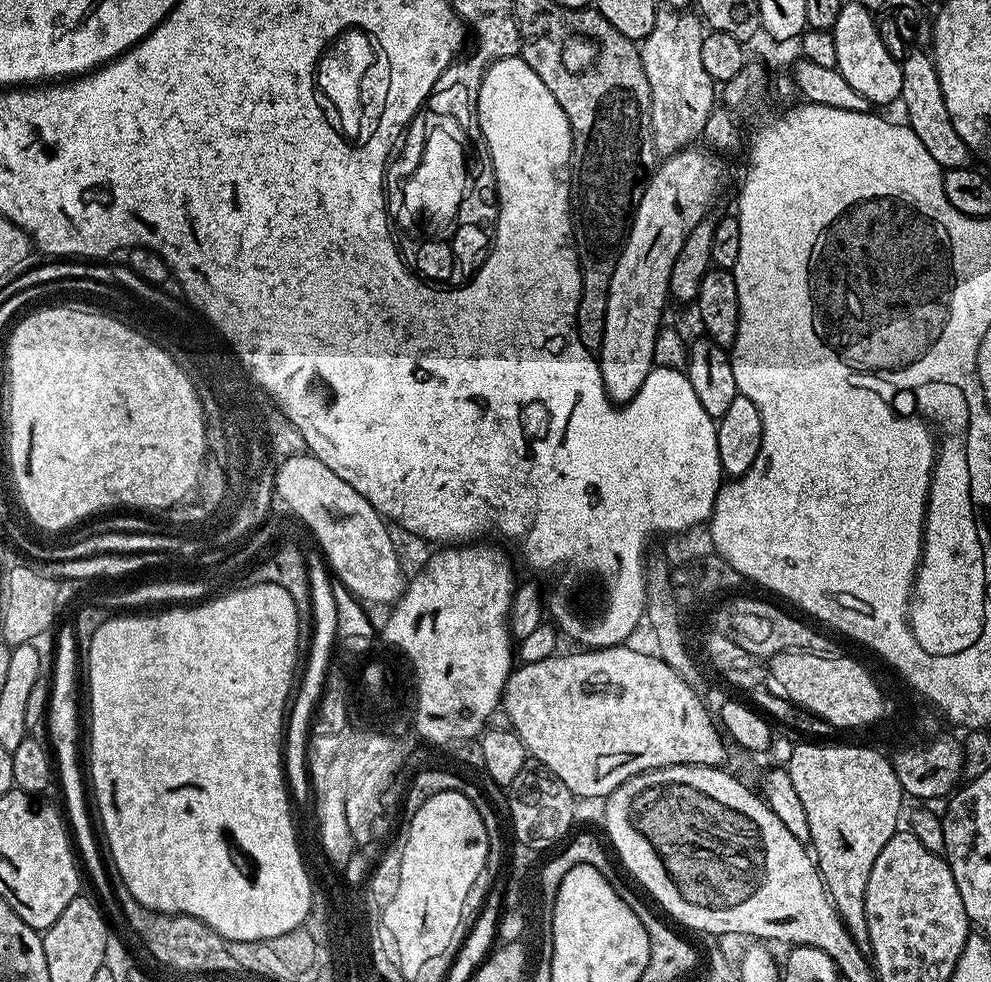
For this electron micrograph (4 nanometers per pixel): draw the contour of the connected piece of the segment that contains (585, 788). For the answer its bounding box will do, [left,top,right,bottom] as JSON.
[502,646,725,798]

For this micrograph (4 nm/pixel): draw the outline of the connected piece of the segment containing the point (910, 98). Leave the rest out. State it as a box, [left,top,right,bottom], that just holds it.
[900,50,970,170]

